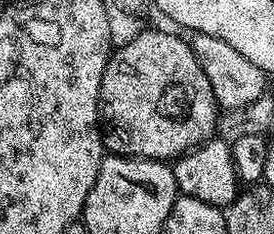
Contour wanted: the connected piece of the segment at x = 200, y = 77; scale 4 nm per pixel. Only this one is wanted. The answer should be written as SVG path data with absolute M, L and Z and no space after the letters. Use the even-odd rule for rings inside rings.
M148 27L129 46L115 48L111 54L111 61L105 66L105 74L101 82L101 94L99 95L101 105L101 131L103 134L103 147L108 153L117 156L137 156L148 160L162 160L164 162L174 161L180 156L187 155L188 152L206 144L208 140L216 135L217 125L221 115L221 109L215 103L213 86L209 86L209 78L205 78L205 70L201 70L201 62L197 60L197 54L191 48L190 43L179 36L174 36L171 32L162 32L159 28Z

